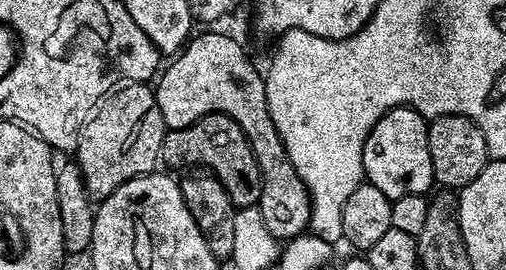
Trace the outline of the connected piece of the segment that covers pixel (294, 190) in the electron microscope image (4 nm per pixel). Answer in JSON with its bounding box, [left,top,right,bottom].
[164,33,313,239]

